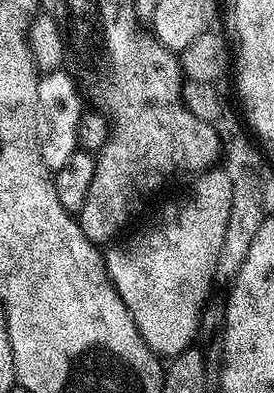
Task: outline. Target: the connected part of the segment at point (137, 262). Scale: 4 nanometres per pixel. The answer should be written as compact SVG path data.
M225 167L207 168L195 180L198 181L195 182L190 197L179 206L174 220L166 220L159 228L150 228L139 236L119 239L111 243L104 252L106 276L114 285L116 294L120 294L124 306L128 306L128 314L132 314L146 345L162 358L180 355L195 343L194 335L199 335L202 310L211 299L210 287L215 287L216 284L216 258L224 242L224 230L228 227L228 210L232 210L234 188Z

